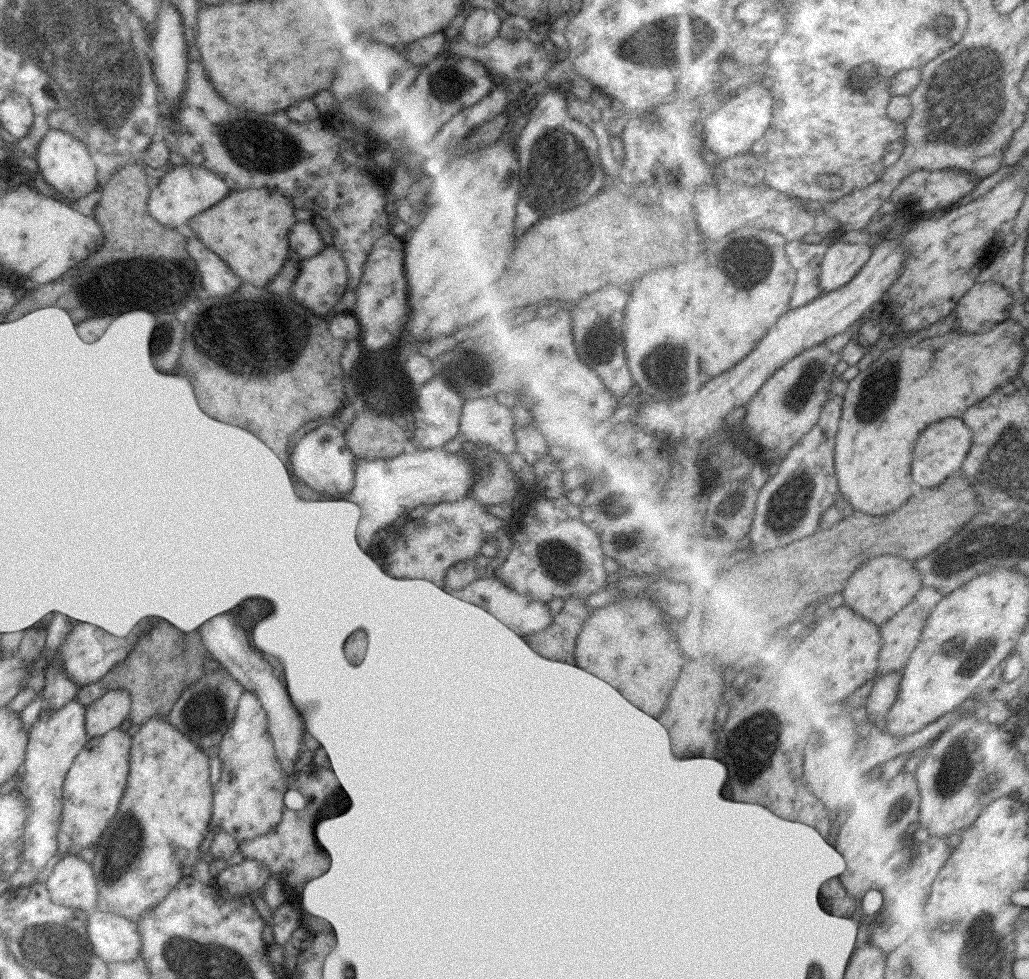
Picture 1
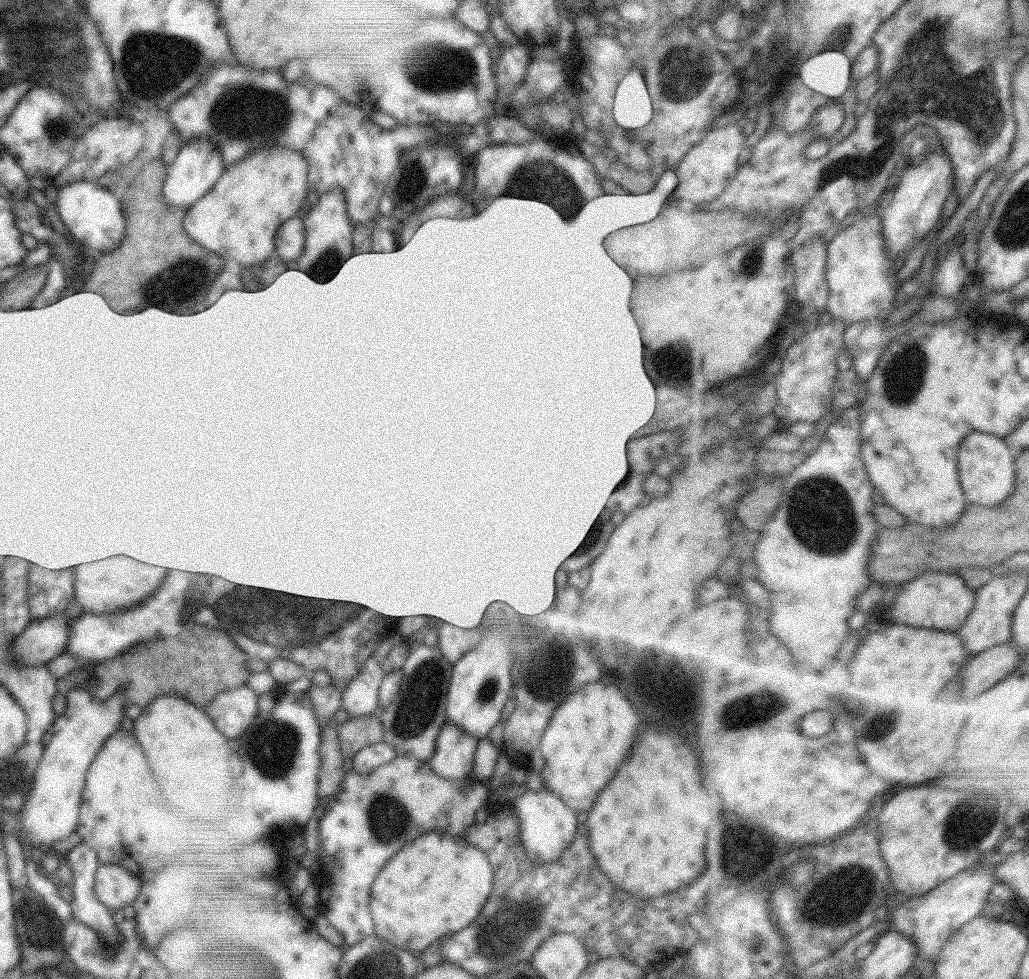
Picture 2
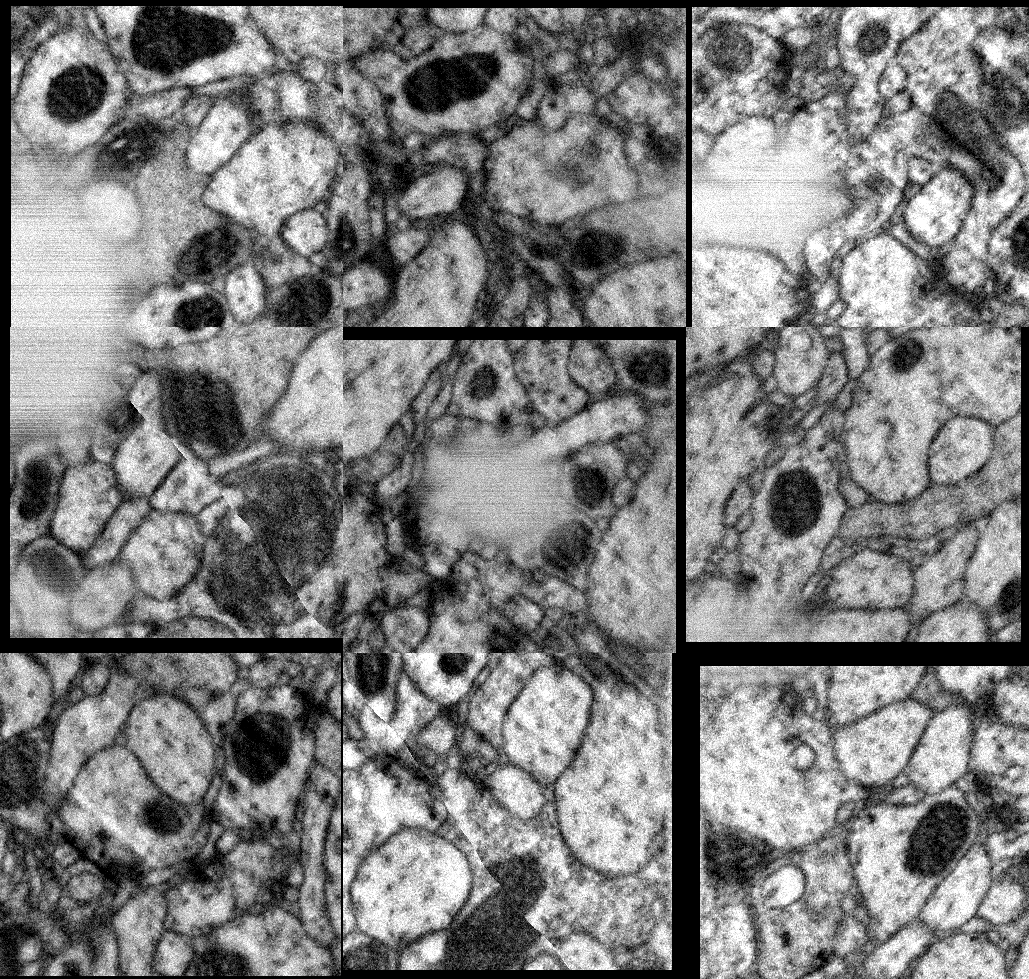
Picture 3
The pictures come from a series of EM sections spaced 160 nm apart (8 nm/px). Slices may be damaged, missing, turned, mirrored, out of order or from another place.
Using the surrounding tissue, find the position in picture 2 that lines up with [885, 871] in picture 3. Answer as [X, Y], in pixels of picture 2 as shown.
[908, 854]

